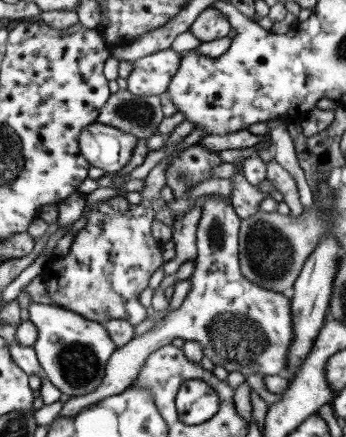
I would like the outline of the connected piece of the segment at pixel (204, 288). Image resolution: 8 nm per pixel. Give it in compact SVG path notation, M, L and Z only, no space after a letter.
M211 195L216 197L211 197L199 208L201 215L196 225L195 267L188 277L189 291L181 305L165 314L141 336L134 336L121 347L115 348L106 361L99 385L85 395L71 396L61 406L57 417L71 418L83 407L95 405L103 397L121 393L132 385L148 355L162 345L169 344L175 337L184 341L197 341L202 356L207 357L213 365L221 365L228 373L239 371L245 378L251 373L282 375L288 345L292 340L290 299L281 293L263 289L242 276L238 262L240 219L231 205L222 201L227 195Z

